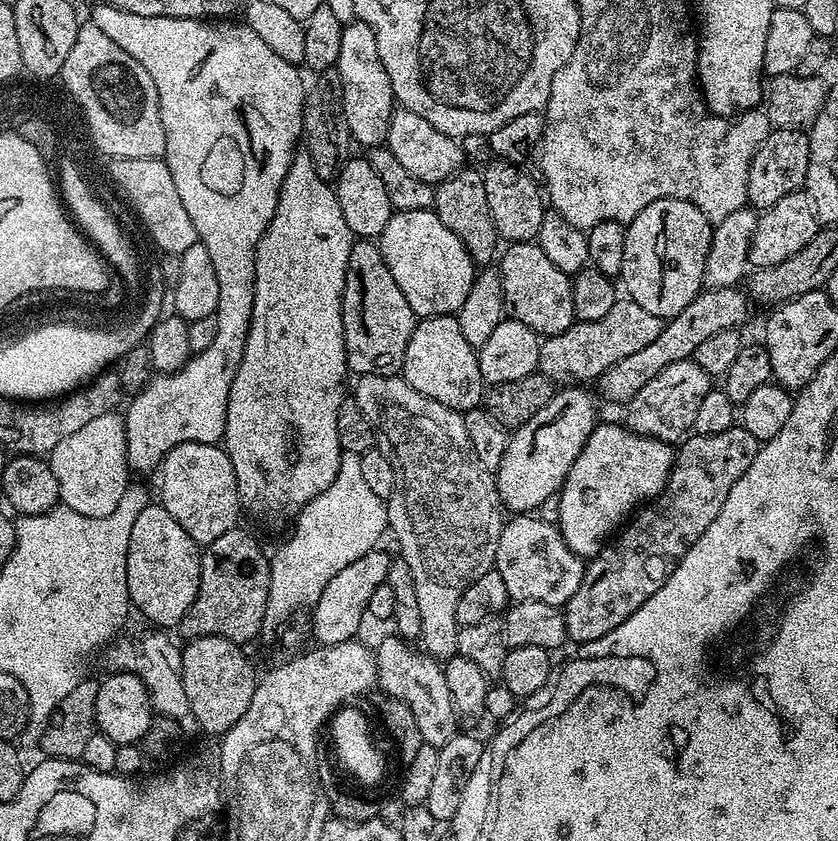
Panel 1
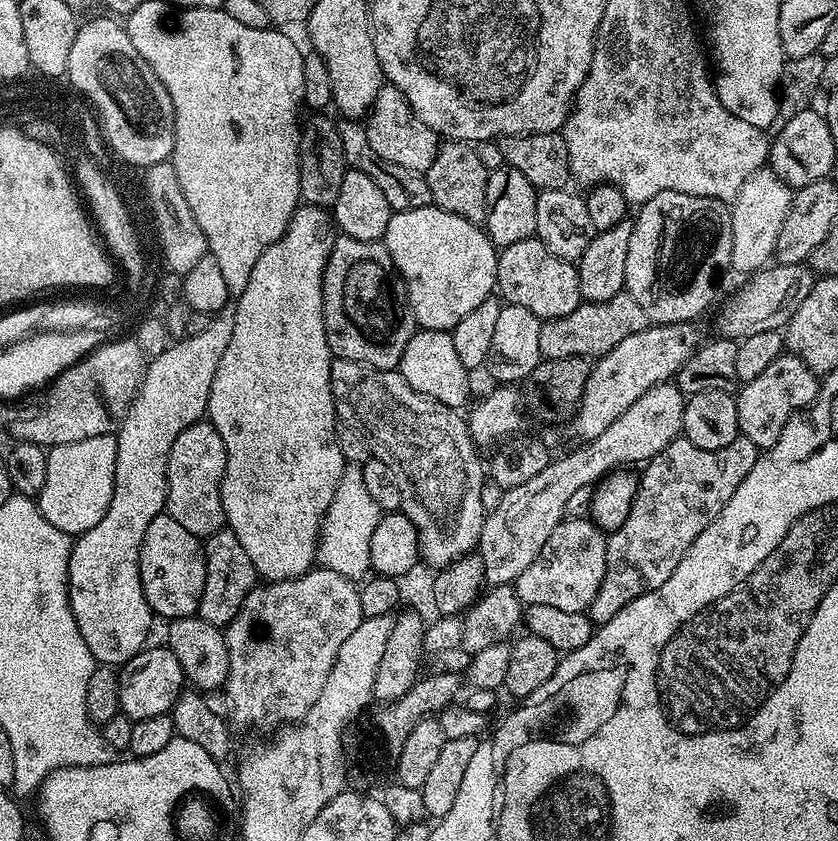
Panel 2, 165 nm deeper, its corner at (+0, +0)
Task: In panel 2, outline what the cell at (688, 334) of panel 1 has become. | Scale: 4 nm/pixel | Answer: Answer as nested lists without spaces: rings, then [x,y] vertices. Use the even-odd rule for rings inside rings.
[[[807,263],[778,264],[765,266],[753,272],[736,293],[732,300],[724,304],[720,317],[716,320],[716,328],[721,337],[741,341],[750,338],[750,334],[762,334],[762,330],[780,332],[794,318],[794,310],[802,306],[806,294],[815,286],[817,277]]]

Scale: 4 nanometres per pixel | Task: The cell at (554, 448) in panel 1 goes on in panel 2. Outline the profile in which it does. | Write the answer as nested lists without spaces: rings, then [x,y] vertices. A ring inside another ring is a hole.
[[[692,322],[649,326],[638,334],[630,334],[630,338],[618,342],[614,350],[599,357],[592,364],[586,390],[570,421],[570,427],[576,431],[577,441],[587,442],[598,438],[598,434],[602,434],[602,430],[606,430],[614,418],[626,414],[626,410],[630,410],[630,406],[634,406],[634,402],[646,394],[646,390],[656,384],[669,383],[698,347],[696,327]]]

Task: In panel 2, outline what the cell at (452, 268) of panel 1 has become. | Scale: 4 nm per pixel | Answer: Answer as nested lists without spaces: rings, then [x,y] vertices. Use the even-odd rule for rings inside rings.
[[[435,206],[393,212],[382,242],[388,248],[401,281],[406,285],[408,305],[420,328],[449,331],[458,326],[458,322],[462,322],[470,310],[482,306],[482,302],[486,302],[497,291],[496,245],[481,225],[466,222],[466,218],[458,218],[458,214],[450,214]]]

